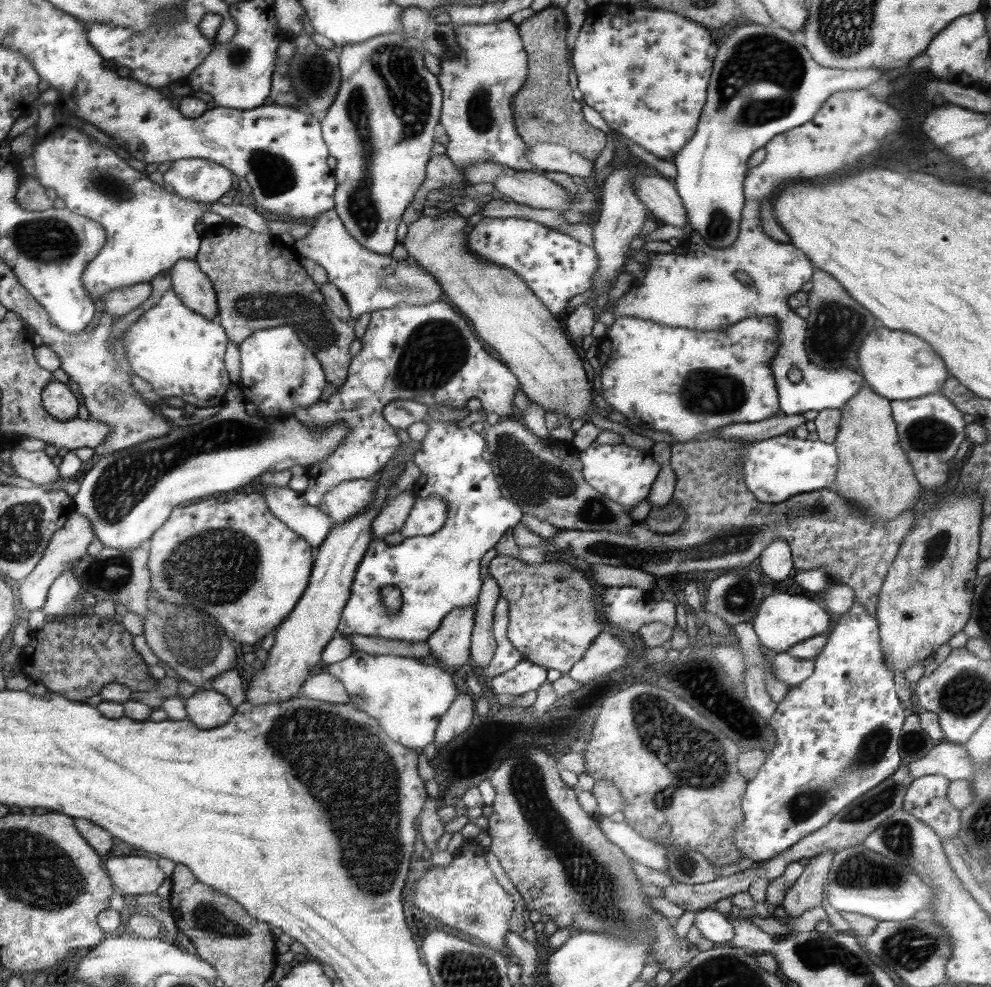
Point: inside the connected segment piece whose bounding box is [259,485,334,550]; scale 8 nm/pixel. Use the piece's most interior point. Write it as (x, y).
(311, 522)

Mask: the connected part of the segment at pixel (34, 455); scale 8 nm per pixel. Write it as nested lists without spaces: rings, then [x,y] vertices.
[[[17,441],[13,442],[13,462],[9,469],[23,479],[29,479],[36,486],[55,486],[63,478],[60,476],[60,468],[52,456],[44,450],[38,452],[26,451]]]

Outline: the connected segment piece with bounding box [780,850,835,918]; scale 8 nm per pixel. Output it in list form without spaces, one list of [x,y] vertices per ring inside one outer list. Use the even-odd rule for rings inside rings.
[[[827,850],[811,858],[798,880],[788,889],[780,906],[788,912],[789,918],[800,916],[822,904],[825,882],[834,855],[834,852]]]

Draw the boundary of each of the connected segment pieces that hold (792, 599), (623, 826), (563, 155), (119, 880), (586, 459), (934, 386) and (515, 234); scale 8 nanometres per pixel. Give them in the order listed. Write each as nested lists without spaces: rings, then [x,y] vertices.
[[[775,592],[762,601],[751,625],[762,646],[765,646],[770,654],[786,653],[799,642],[808,641],[818,637],[822,632],[826,632],[830,628],[830,616],[820,604],[816,604],[804,596],[790,596],[790,592],[788,594]]]
[[[599,815],[598,823],[604,834],[620,846],[633,861],[669,874],[666,858],[668,847],[640,836],[625,821],[614,822],[609,817]]]
[[[542,142],[529,146],[527,150],[529,161],[537,166],[540,172],[556,171],[588,178],[594,170],[594,163],[581,154],[572,152],[564,145]]]
[[[146,856],[106,858],[107,869],[118,890],[126,894],[154,893],[166,874],[154,859]]]
[[[594,441],[585,451],[579,453],[579,458],[583,462],[583,478],[587,483],[608,498],[619,502],[629,513],[650,492],[650,486],[654,484],[654,478],[660,470],[660,465],[650,456],[650,451],[630,447],[624,442],[612,446]]]
[[[874,327],[858,350],[858,364],[866,385],[888,400],[910,400],[941,392],[947,376],[947,366],[939,354],[932,352],[930,343],[903,330]]]
[[[483,217],[468,234],[467,248],[486,263],[514,271],[552,314],[563,318],[570,311],[570,298],[591,288],[599,268],[594,247],[531,219]]]

